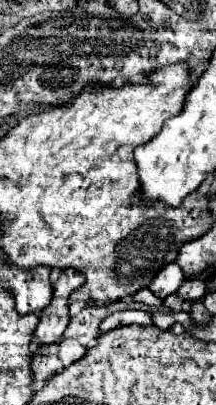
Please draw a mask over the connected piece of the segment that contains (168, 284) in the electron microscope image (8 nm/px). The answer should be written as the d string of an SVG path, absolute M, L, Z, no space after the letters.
M173 263L173 265L165 265L165 269L161 269L161 273L157 273L157 277L149 283L149 289L157 297L165 299L167 295L177 293L181 283L183 283L183 271L177 263Z

